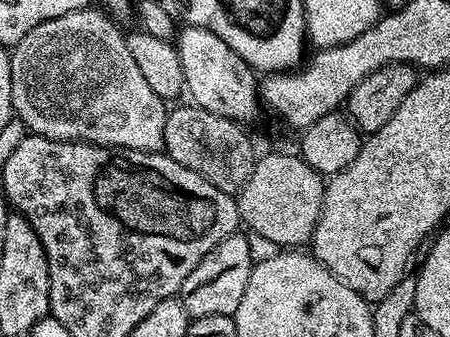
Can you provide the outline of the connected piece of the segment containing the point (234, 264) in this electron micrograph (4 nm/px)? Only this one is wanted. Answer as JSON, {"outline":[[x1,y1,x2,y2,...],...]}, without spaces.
{"outline":[[244,232,231,234,223,243,216,245,211,252,183,279,179,300,190,318,203,315,227,315,232,317,237,312,243,299,243,290,247,288,247,279,251,279,254,267,251,259,251,241]]}

